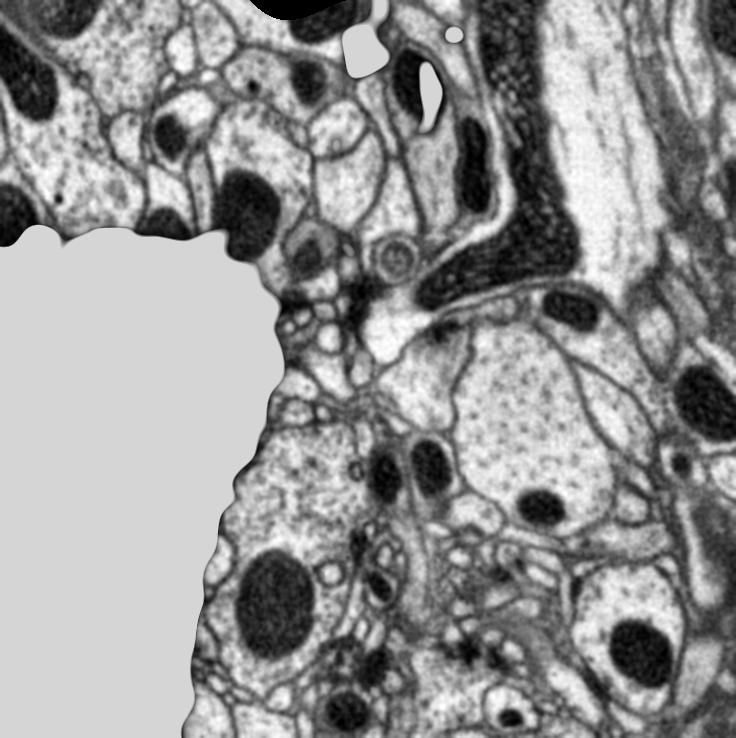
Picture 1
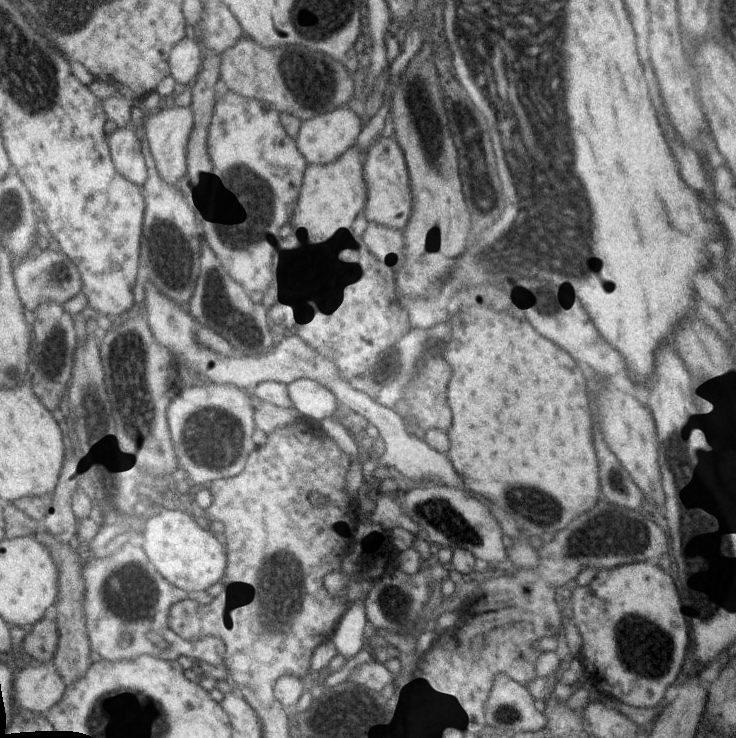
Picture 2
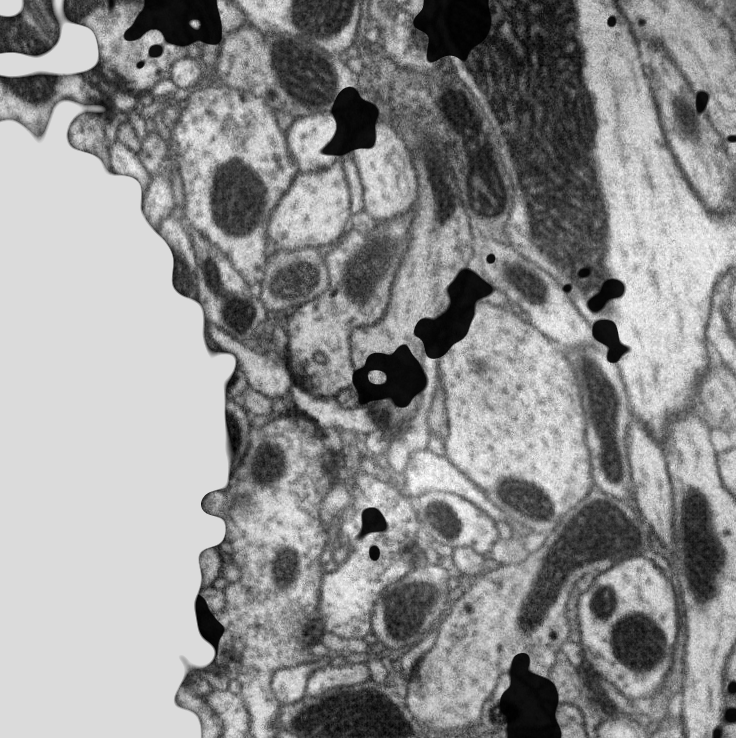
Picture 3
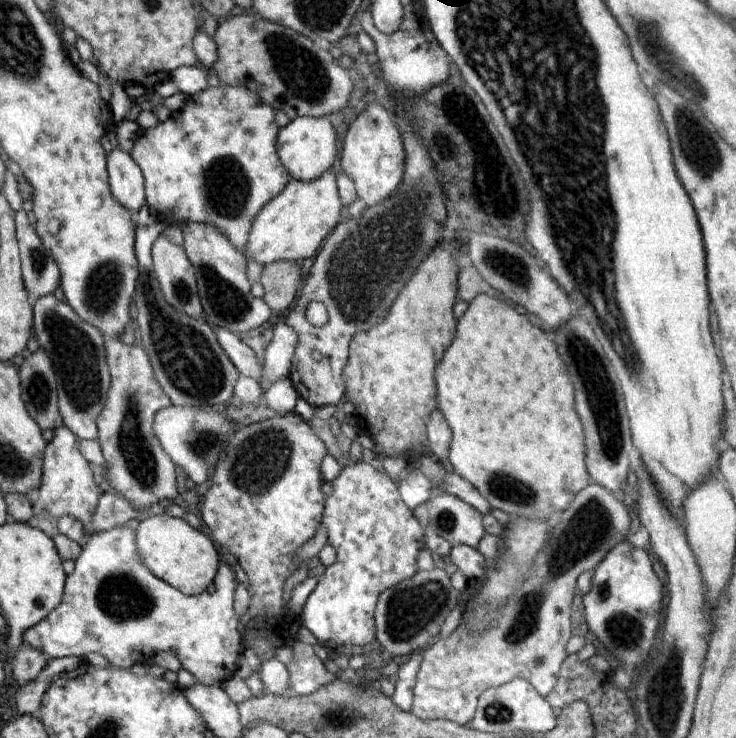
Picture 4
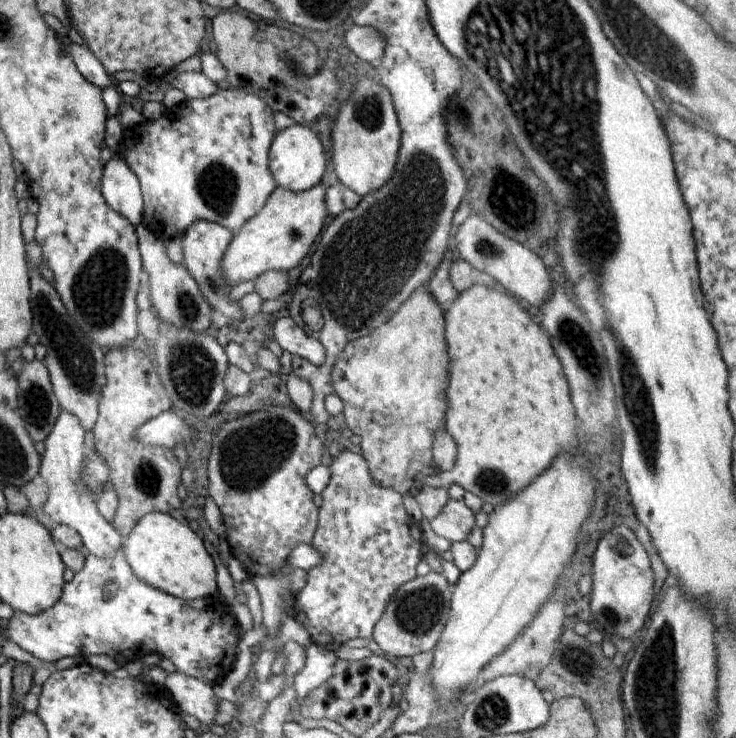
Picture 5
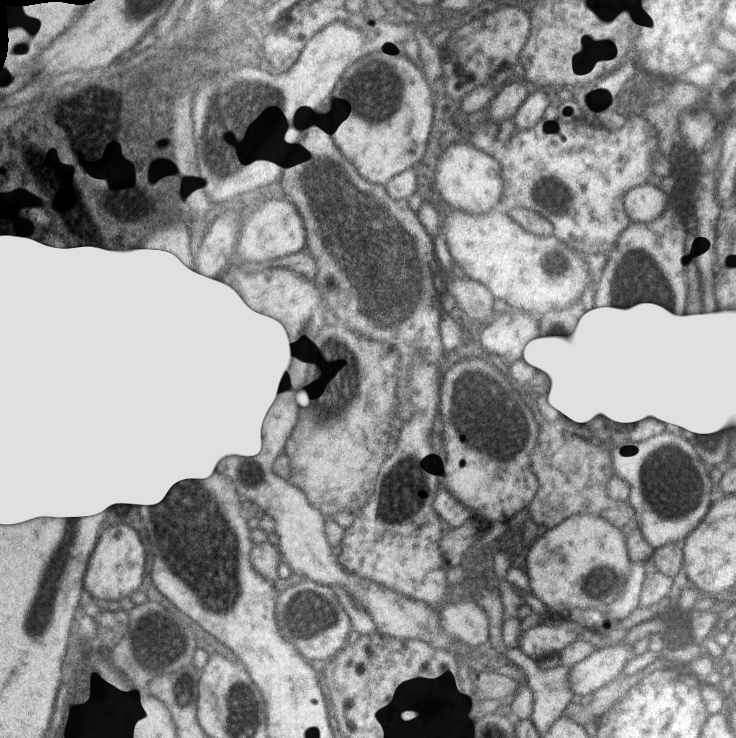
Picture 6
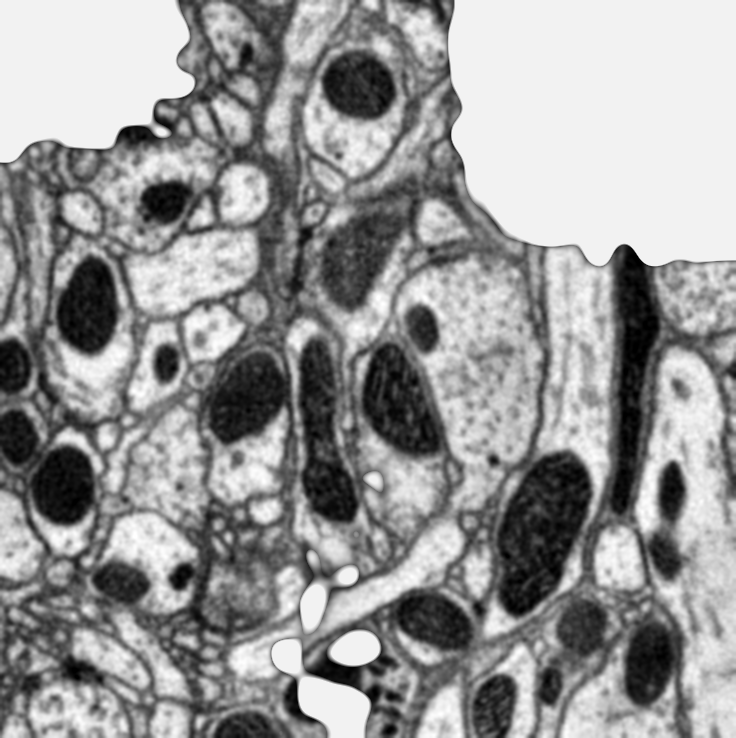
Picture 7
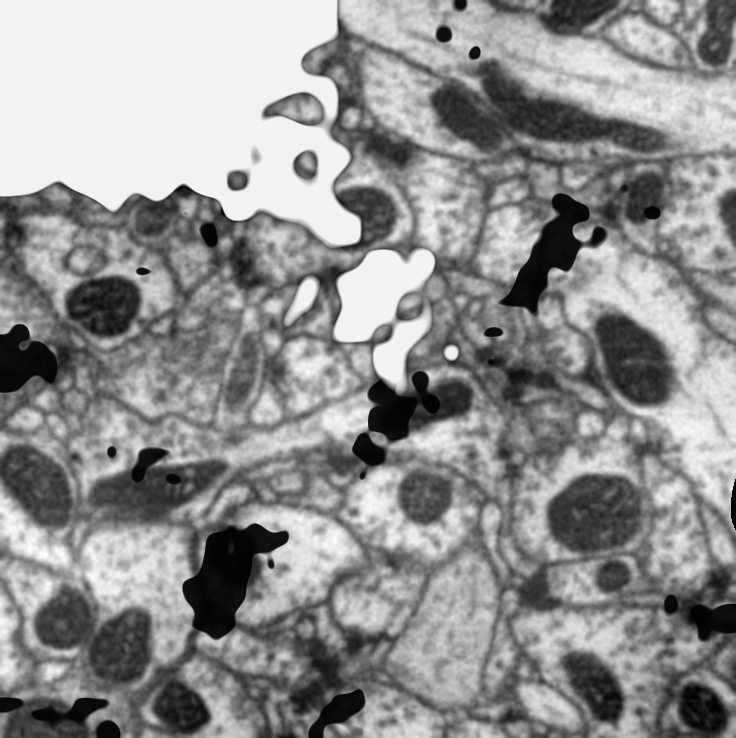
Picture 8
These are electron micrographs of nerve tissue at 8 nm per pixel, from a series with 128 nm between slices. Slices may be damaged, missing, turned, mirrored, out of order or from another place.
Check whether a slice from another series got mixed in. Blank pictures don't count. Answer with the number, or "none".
8

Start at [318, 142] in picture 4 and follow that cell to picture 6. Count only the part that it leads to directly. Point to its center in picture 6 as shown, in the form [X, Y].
[467, 179]

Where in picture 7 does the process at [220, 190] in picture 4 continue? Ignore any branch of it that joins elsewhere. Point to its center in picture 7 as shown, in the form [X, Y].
[149, 180]

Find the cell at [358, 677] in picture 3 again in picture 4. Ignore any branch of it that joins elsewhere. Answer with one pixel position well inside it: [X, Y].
[307, 673]

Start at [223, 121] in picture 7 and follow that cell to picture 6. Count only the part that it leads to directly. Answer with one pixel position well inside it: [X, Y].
[504, 106]

